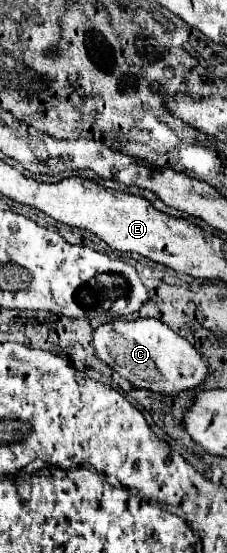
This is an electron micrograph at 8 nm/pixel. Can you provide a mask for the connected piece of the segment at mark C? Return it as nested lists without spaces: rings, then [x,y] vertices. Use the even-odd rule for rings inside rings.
[[[156,317],[102,323],[94,329],[92,347],[94,355],[100,361],[126,377],[134,387],[158,393],[178,393],[184,389],[194,389],[210,373],[208,363],[202,359],[202,355]]]

